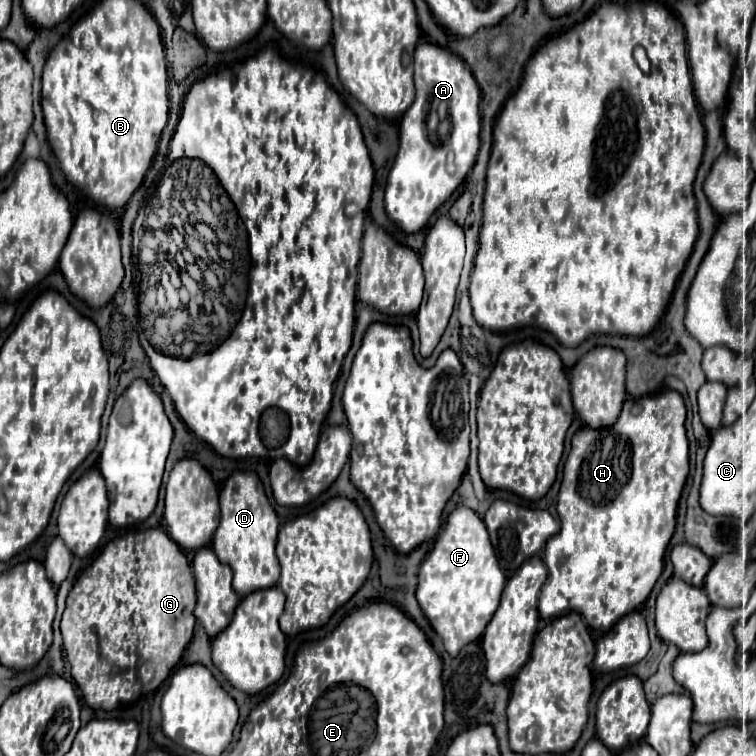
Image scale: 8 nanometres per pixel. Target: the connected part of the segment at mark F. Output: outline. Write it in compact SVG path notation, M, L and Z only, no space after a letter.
M463 505L457 507L449 515L445 529L437 535L431 553L421 563L417 583L419 607L443 639L451 657L457 657L467 643L477 641L485 633L485 627L501 601L503 587L505 575L497 565L483 519Z

